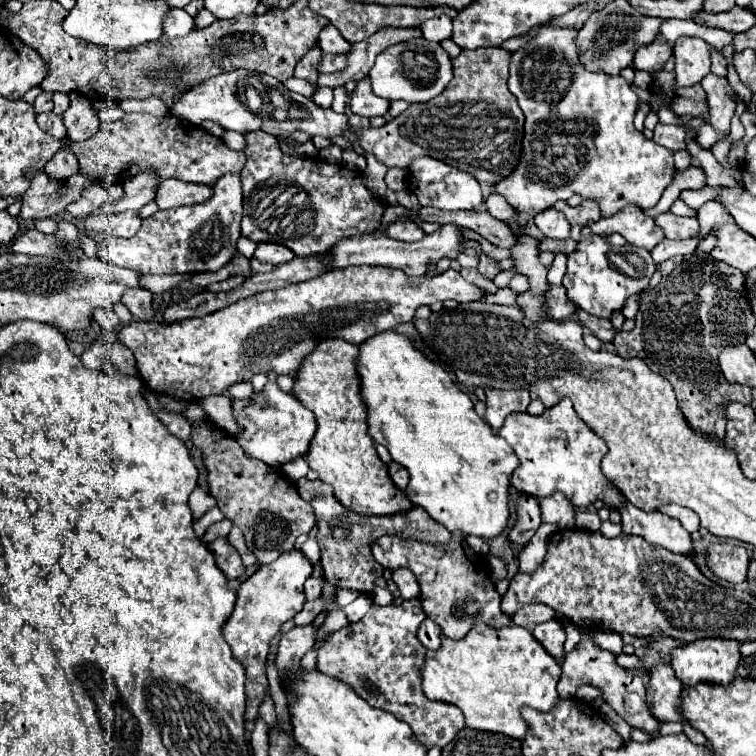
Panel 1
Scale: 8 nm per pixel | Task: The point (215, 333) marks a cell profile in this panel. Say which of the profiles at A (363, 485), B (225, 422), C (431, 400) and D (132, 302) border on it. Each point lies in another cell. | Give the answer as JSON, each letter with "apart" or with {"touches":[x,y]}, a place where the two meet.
{"A":{"touches":[319,344]},"B":{"touches":[211,396]},"C":{"touches":[375,333]},"D":{"touches":[143,320]}}

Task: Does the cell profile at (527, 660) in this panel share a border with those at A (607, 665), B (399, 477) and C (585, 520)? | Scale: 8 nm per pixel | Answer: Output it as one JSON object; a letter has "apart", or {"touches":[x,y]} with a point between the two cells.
{"A":{"touches":[559,680]},"B":"apart","C":"apart"}

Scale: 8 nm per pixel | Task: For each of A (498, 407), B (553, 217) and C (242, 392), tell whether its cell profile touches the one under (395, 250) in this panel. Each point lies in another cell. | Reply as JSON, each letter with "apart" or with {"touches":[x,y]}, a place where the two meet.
{"A":"apart","B":"apart","C":"apart"}

